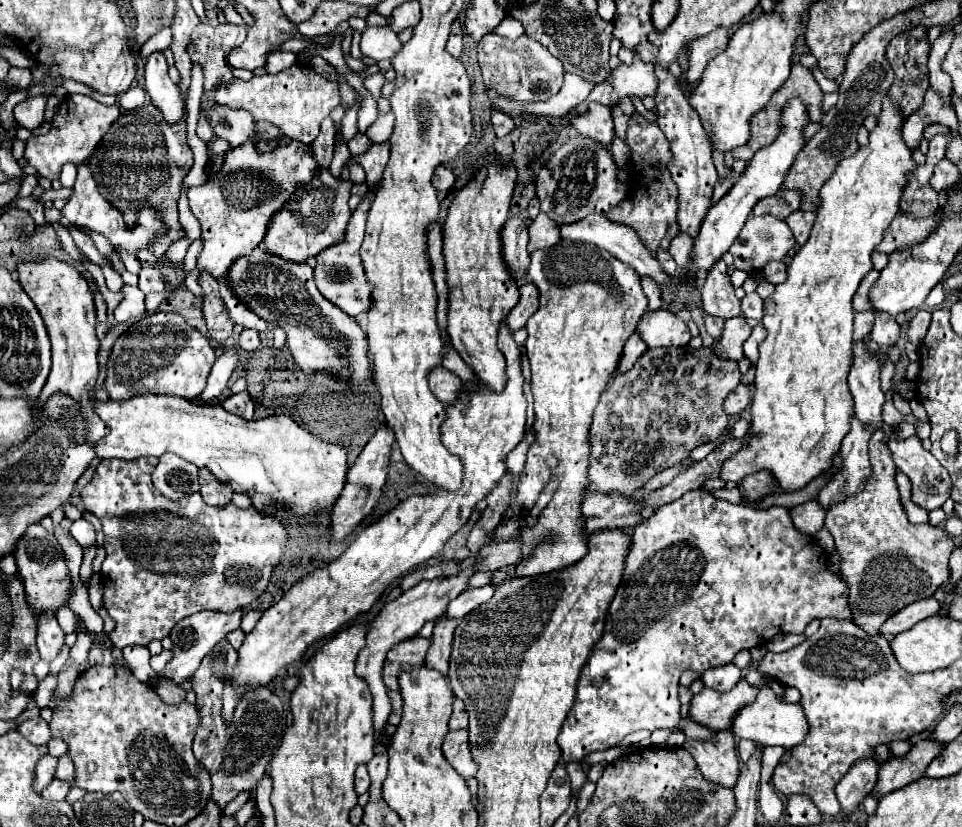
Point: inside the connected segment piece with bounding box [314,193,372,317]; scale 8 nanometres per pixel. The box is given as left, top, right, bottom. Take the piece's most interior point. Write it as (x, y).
(339, 274)

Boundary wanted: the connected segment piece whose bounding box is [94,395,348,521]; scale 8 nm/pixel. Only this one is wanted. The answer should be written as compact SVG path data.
M138 395L128 401L94 401L96 415L108 425L108 435L96 443L96 455L102 459L138 459L142 457L160 457L164 453L176 453L186 461L192 461L196 467L208 467L212 473L230 485L236 493L244 493L252 499L252 505L258 511L264 511L280 521L290 521L314 511L330 509L346 481L346 449L340 445L324 443L302 429L296 421L286 415L270 415L258 421L246 421L234 413L224 411L220 405L198 405L196 401L186 401L176 395Z

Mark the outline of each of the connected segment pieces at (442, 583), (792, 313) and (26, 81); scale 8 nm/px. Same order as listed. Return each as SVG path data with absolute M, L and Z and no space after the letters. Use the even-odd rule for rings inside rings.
M470 553L468 559L462 561L462 573L458 577L448 577L448 579L432 579L432 581L422 581L420 585L404 591L398 599L386 603L382 607L382 611L374 617L374 621L370 623L368 627L368 633L366 633L366 647L360 651L358 655L358 661L356 661L356 675L360 679L366 681L370 693L372 693L372 711L374 711L374 743L376 745L390 745L390 737L384 733L384 727L388 723L388 715L390 715L390 699L388 699L388 689L386 685L382 683L382 667L384 667L384 661L386 661L386 655L388 651L392 649L392 645L400 643L400 641L408 641L412 639L422 627L426 621L432 621L432 619L438 619L446 613L446 607L452 599L456 599L462 591L466 591L466 585L468 585L468 579L472 577L474 571L470 571L474 559L476 559L478 553Z
M884 99L878 125L870 131L870 143L860 147L856 155L840 161L836 173L822 187L822 203L818 219L808 243L794 255L788 267L788 279L776 285L772 297L764 303L764 319L768 335L760 343L760 359L756 363L756 381L750 407L748 441L722 465L722 479L742 481L746 475L768 471L778 481L778 491L792 493L804 489L812 479L830 471L832 459L848 435L854 415L854 401L846 377L852 367L852 297L864 275L872 271L872 251L882 241L884 229L898 213L900 195L908 181L908 173L916 167L912 151L902 141L904 119L900 111Z
M12 67L6 78L6 83L11 91L24 90L24 87L30 85L32 73L30 69L16 69Z

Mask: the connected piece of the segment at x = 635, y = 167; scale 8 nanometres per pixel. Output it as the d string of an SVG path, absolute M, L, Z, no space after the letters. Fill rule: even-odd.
M634 113L634 117L628 121L626 145L632 151L632 171L630 173L632 173L634 185L630 189L630 195L618 207L614 207L606 217L610 221L632 227L638 233L640 241L644 241L646 249L650 249L650 253L656 255L658 249L668 249L670 241L680 233L678 231L678 217L676 217L678 189L666 169L666 163L672 157L672 153L668 149L668 141L664 137L664 133L660 131L660 127L648 123L638 113Z

